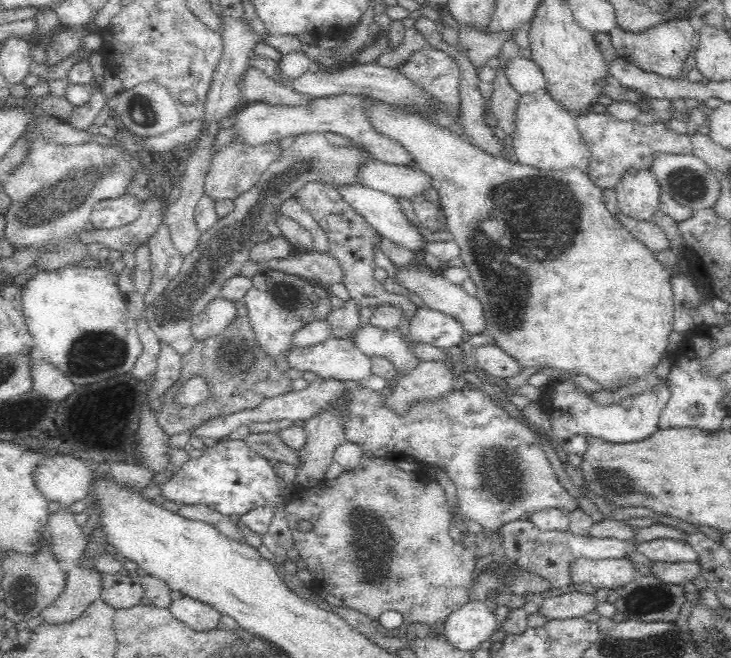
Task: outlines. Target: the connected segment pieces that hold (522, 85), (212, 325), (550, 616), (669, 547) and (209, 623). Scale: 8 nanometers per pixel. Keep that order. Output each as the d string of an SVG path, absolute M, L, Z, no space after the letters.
M522 56L514 57L507 68L507 75L519 95L545 88L544 73L532 59Z
M223 297L216 298L206 306L200 316L194 318L193 333L198 340L208 338L228 328L236 318L238 318L236 302Z
M573 591L557 596L546 596L539 605L538 614L548 621L584 616L596 608L595 595Z
M661 538L639 543L639 553L654 561L690 562L701 566L698 551L684 539Z
M189 596L171 600L168 609L192 630L210 630L219 626L220 613L213 606Z

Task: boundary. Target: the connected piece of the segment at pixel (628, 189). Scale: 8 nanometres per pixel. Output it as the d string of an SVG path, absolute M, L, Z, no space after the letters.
M650 166L648 168L628 168L618 184L617 208L640 220L651 219L659 211L662 194L660 183Z

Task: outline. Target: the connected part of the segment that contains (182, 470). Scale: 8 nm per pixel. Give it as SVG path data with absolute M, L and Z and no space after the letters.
M222 438L213 447L208 447L198 458L190 456L189 459L178 468L176 474L163 484L160 493L170 501L178 501L183 504L200 504L218 510L225 516L242 515L258 506L275 506L280 498L280 486L275 470L267 458L252 452L243 440Z

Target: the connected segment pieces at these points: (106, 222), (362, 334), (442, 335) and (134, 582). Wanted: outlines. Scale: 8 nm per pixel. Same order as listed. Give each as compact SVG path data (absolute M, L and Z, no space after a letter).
M129 194L116 200L104 199L94 206L88 221L96 229L125 227L140 216L142 204L142 201Z
M358 324L349 338L369 358L377 354L395 362L397 371L402 375L420 363L420 360L409 352L410 344L395 328L387 331L372 324L366 326Z
M428 306L417 308L415 314L405 323L408 325L408 336L412 343L422 342L447 349L457 346L462 340L463 330L460 324Z
M137 573L103 574L101 599L117 609L132 608L145 597L141 577Z

